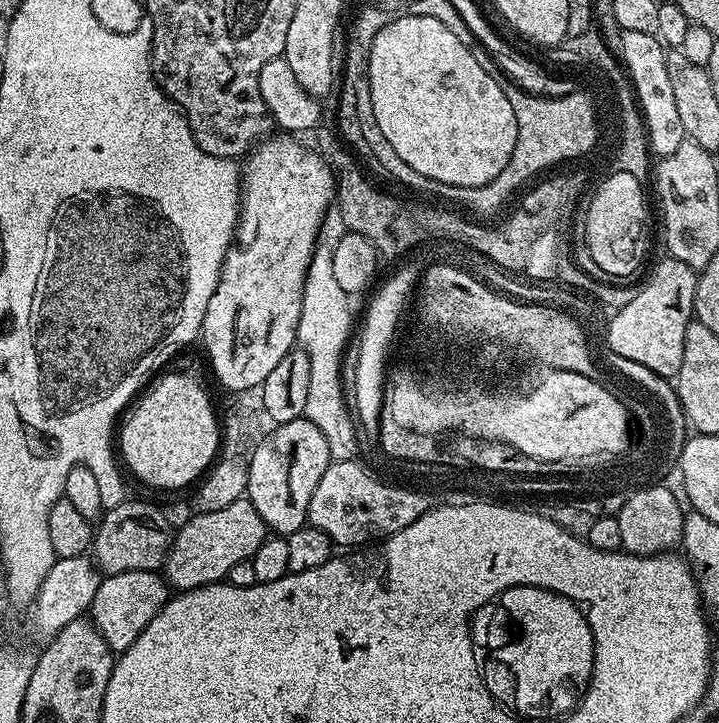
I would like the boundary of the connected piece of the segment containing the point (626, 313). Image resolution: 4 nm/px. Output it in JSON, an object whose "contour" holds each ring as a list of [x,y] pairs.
{"contour":[[[663,258],[652,268],[637,292],[633,291],[621,309],[611,313],[607,351],[622,354],[654,374],[675,378],[681,369],[686,326],[694,319],[697,269],[671,258]]]}

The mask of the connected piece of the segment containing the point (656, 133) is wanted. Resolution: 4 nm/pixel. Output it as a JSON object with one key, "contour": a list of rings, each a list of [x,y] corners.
{"contour":[[[634,30],[620,32],[620,50],[618,59],[635,93],[640,115],[647,131],[648,146],[651,155],[663,158],[674,154],[678,146],[685,142],[681,119],[678,118],[677,103],[674,102],[673,87],[670,86],[669,71],[666,70],[667,51],[665,45],[656,36],[637,34]]]}

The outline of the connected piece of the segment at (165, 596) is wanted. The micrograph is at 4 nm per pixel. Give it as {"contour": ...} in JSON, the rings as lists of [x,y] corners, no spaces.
{"contour":[[[126,570],[122,574],[104,576],[98,586],[98,594],[94,594],[90,619],[102,638],[112,648],[113,653],[125,652],[134,646],[134,638],[154,622],[156,615],[162,611],[170,599],[170,585],[159,571]]]}

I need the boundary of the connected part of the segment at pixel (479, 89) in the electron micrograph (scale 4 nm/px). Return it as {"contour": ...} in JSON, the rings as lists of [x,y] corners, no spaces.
{"contour":[[[403,16],[390,22],[390,26],[378,30],[370,46],[370,98],[374,102],[374,118],[378,118],[378,127],[382,129],[382,134],[386,134],[386,142],[394,146],[394,154],[398,154],[398,158],[402,158],[406,166],[418,170],[418,174],[426,174],[426,178],[434,178],[443,184],[459,188],[486,186],[491,180],[498,178],[502,170],[506,170],[506,162],[510,162],[510,156],[518,142],[518,118],[514,118],[510,101],[506,94],[502,94],[500,80],[490,78],[478,66],[474,54],[470,54],[470,50],[466,50],[466,46],[462,46],[462,42],[458,42],[458,38],[454,38],[454,34],[450,34],[450,30],[446,30],[446,26],[442,26],[442,22],[438,22],[438,18],[433,16]]]}

